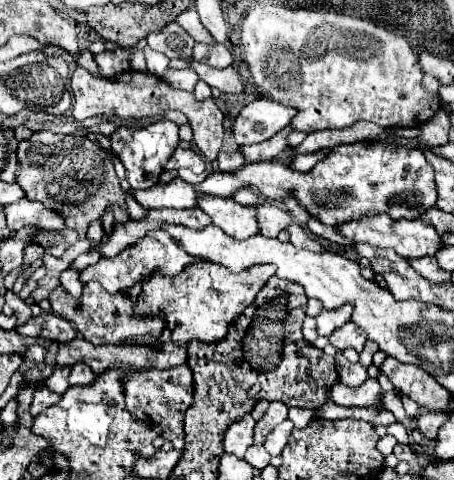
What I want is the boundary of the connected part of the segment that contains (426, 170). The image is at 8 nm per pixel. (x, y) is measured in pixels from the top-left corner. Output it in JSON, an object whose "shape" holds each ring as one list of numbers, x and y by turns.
{"shape":[[352,143,336,147,326,159,316,163,308,173,298,173,290,165,280,165,280,161,248,163,238,171,212,173,202,183,186,183,174,177,168,183,158,183,144,191,130,189,128,193,146,209,192,209,198,207,196,199,204,195,230,199,242,187,250,185,254,191,270,201,284,201,292,195,312,217,320,223,338,227,346,221,358,221,364,217,374,217,380,213,392,219,418,219,430,207,436,205,438,193,434,185,434,171,424,159,420,149,390,147,390,145,366,145]]}

